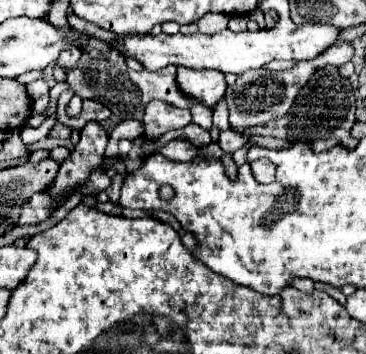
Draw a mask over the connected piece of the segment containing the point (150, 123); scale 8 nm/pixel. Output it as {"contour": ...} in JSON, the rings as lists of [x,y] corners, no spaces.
{"contour":[[[151,100],[145,108],[145,116],[141,120],[143,134],[149,140],[161,138],[165,132],[182,128],[192,121],[189,109],[173,108],[171,104],[165,104],[163,100]]]}

